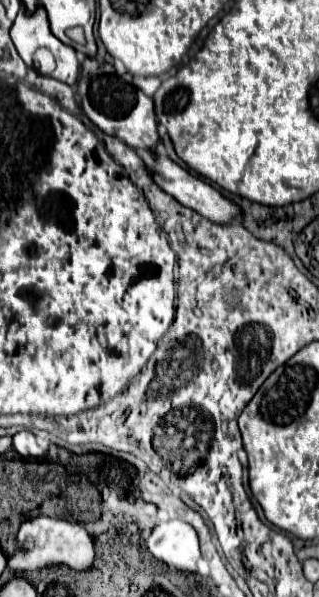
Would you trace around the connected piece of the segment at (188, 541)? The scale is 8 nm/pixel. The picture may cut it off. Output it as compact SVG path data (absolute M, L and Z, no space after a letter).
M175 519L159 523L147 539L147 549L171 569L191 573L197 571L197 559L201 557L199 537L197 531L185 521Z

